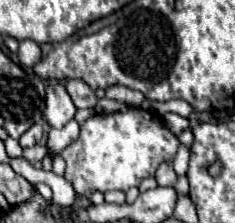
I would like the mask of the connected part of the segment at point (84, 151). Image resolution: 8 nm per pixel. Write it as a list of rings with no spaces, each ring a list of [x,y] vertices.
[[[129,107],[125,111],[93,115],[81,125],[79,139],[61,153],[67,163],[65,179],[77,195],[89,195],[93,191],[105,193],[109,189],[127,191],[129,187],[137,187],[145,177],[153,177],[163,161],[173,161],[177,147],[177,135],[151,111]]]

